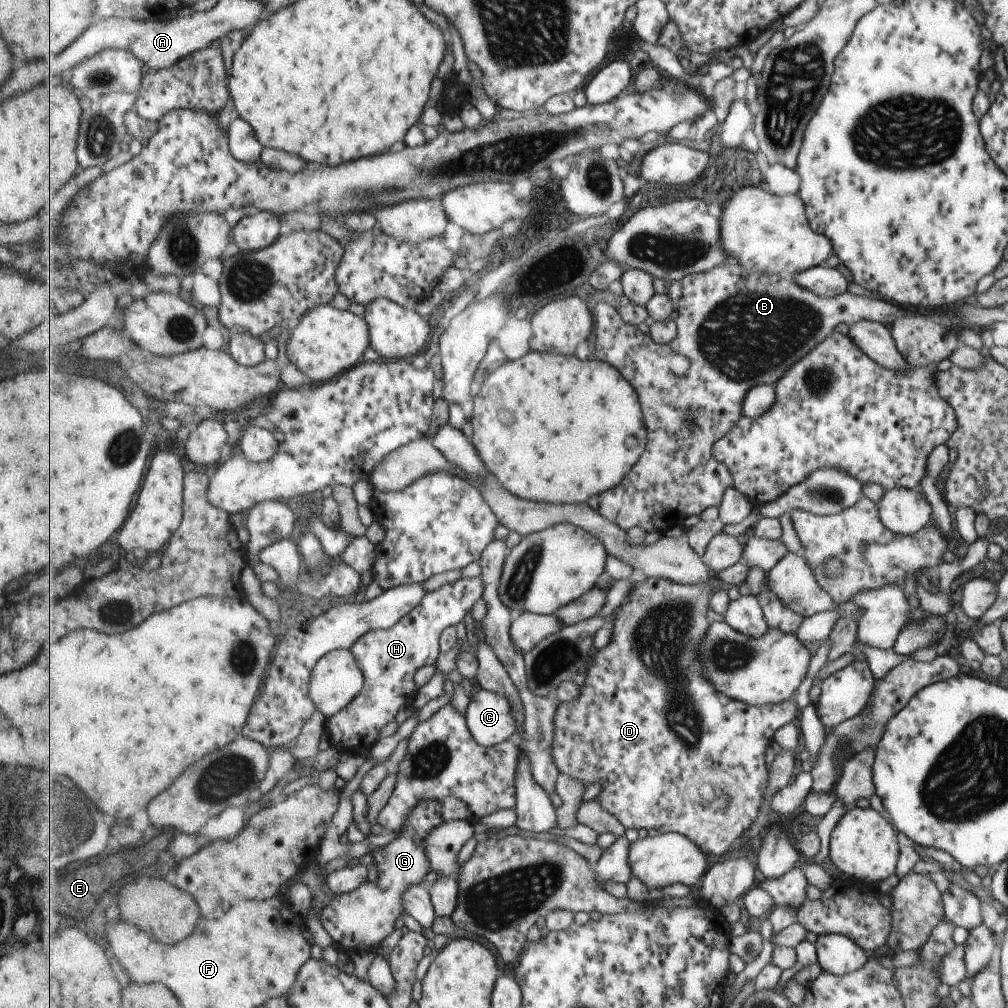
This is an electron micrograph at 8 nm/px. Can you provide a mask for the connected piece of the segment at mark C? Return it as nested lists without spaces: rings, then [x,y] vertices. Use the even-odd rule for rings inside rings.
[[[487,689],[471,698],[465,715],[475,740],[487,748],[508,741],[519,730],[510,701]]]

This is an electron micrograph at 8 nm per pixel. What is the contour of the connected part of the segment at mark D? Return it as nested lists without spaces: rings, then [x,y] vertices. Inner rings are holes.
[[[651,577],[640,582],[628,596],[628,599],[614,613],[612,639],[606,647],[594,651],[592,661],[587,668],[586,680],[580,695],[572,701],[562,701],[554,716],[555,734],[552,755],[555,764],[564,775],[582,782],[584,785],[598,782],[602,789],[596,797],[601,806],[616,816],[626,828],[635,830],[657,830],[659,833],[678,832],[694,840],[707,854],[723,856],[731,846],[736,847],[740,837],[758,819],[766,802],[766,792],[770,786],[770,768],[765,762],[765,754],[773,743],[773,734],[793,720],[799,719],[800,712],[795,698],[779,704],[755,706],[745,701],[727,696],[708,679],[702,656],[698,655],[704,636],[713,624],[709,622],[709,604],[712,587],[709,583],[688,585],[669,579]]]

